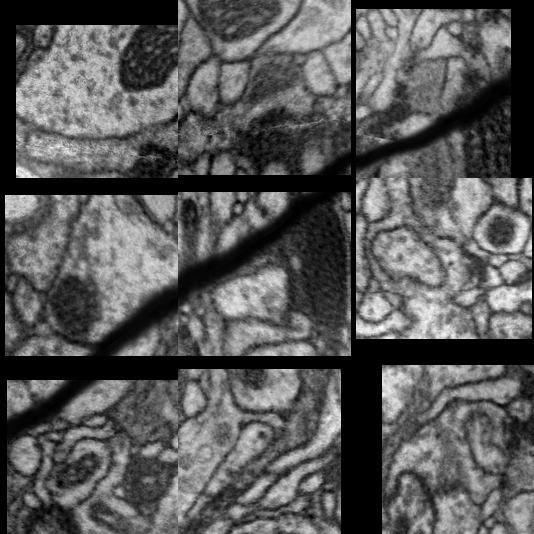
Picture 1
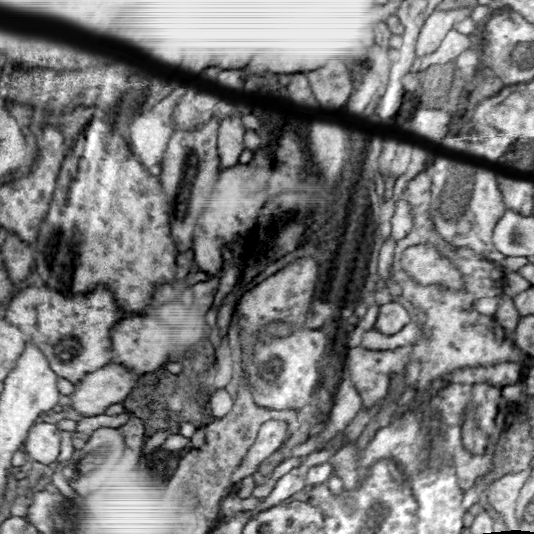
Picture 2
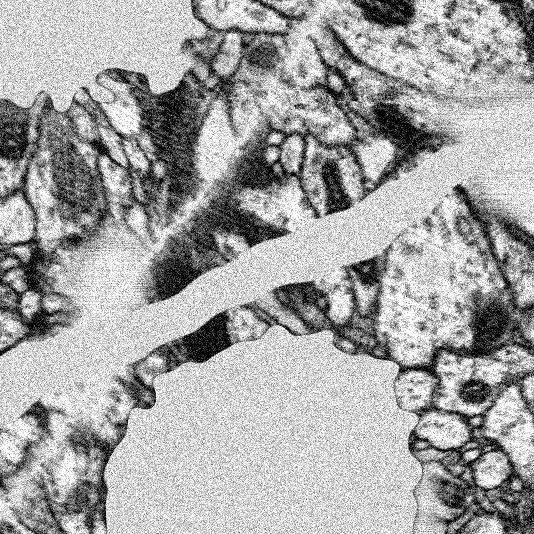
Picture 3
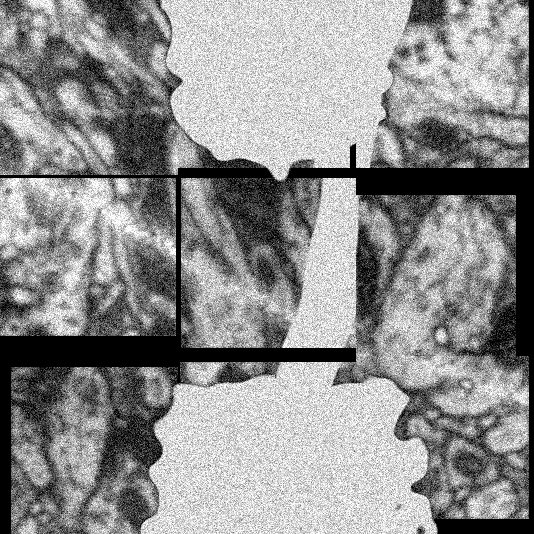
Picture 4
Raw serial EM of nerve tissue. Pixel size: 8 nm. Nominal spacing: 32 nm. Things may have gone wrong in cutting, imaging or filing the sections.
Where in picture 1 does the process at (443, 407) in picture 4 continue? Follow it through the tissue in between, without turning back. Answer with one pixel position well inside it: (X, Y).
(92, 396)

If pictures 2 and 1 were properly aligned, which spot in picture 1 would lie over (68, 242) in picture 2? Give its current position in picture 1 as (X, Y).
(81, 295)

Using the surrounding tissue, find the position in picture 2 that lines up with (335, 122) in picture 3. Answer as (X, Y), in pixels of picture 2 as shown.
(185, 110)

